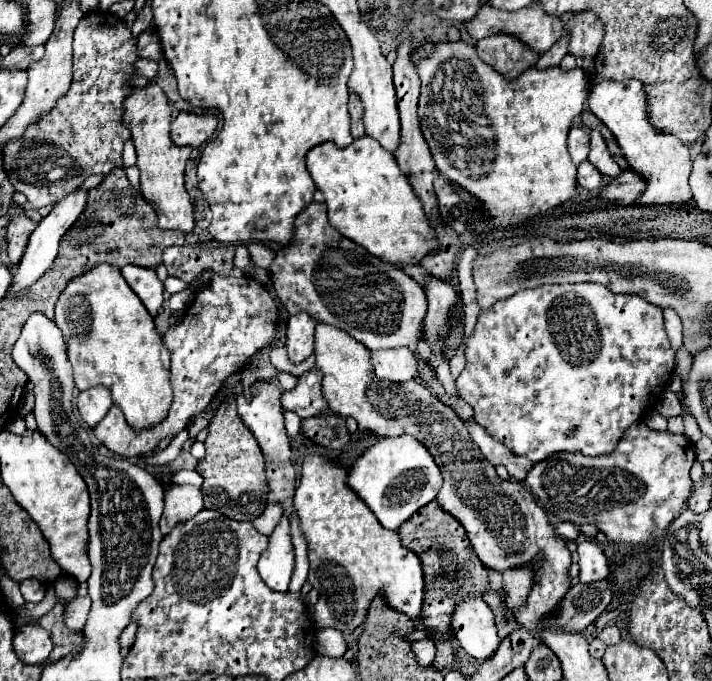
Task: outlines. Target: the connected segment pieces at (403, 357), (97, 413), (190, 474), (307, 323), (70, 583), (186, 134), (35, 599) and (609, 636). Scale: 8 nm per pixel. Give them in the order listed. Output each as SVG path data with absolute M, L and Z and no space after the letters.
M397 347L397 349L385 349L371 353L373 369L377 377L403 383L417 377L417 359L411 349Z
M101 385L95 387L95 389L81 391L79 397L77 397L79 415L89 427L95 427L107 415L111 405L113 405L113 399L111 399L109 389L101 387Z
M181 471L177 475L173 475L173 483L187 483L187 485L195 485L195 487L201 487L203 485L203 477L197 473L197 471Z
M297 313L289 317L285 349L293 365L305 361L313 353L313 335L315 335L315 321L307 313Z
M63 575L53 583L53 591L55 591L59 603L67 603L67 601L75 599L75 595L77 595L77 581Z
M181 111L173 123L171 123L171 141L175 145L189 145L189 147L199 147L205 143L217 127L217 117L215 115L195 115Z
M27 579L21 583L21 595L27 603L39 603L43 599L45 591L47 591L47 587L37 579Z
M605 627L599 631L597 635L605 645L611 645L611 643L617 643L621 639L621 631L617 627Z

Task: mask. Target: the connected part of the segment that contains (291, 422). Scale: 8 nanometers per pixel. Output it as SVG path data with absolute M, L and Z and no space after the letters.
M285 411L285 427L287 427L287 435L289 437L295 437L299 433L299 427L301 427L301 419L291 413L291 411Z

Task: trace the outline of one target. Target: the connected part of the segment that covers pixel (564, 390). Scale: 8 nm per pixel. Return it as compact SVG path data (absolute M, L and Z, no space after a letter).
M595 283L541 285L541 287L525 289L525 291L515 293L513 297L497 301L491 309L483 311L479 315L475 331L471 333L471 337L465 343L465 359L467 359L467 367L463 369L463 373L457 379L459 395L467 403L471 403L477 423L487 427L487 431L497 441L507 445L507 449L511 449L511 453L523 455L529 461L543 461L551 453L559 453L559 451L571 451L571 453L583 451L585 455L611 453L617 447L617 441L621 439L623 431L631 423L645 417L647 407L653 405L655 399L663 393L663 389L667 387L669 377L675 369L675 353L673 353L669 339L665 335L663 311L659 307L647 303L645 299L637 297L637 295L615 295L609 289L605 289L603 285L595 285Z

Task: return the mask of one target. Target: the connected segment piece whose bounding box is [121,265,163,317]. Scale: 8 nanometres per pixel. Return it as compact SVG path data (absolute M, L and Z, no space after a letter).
M125 265L121 269L127 285L137 293L141 303L147 307L149 315L155 317L161 303L163 303L163 285L157 279L157 273L151 269L135 267L135 265Z

